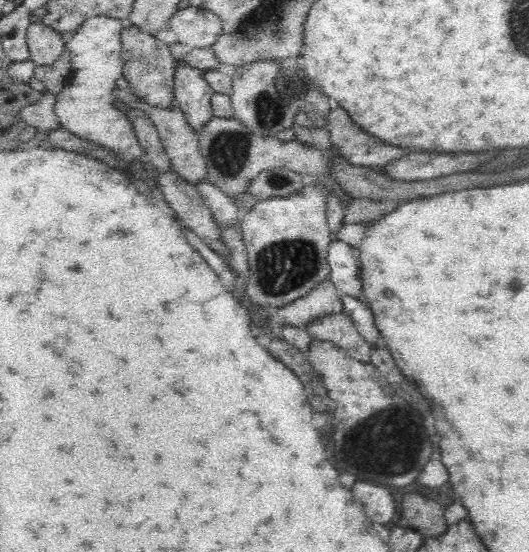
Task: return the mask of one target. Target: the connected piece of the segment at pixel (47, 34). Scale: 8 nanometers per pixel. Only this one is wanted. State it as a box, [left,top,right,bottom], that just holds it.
[27,22,65,66]

